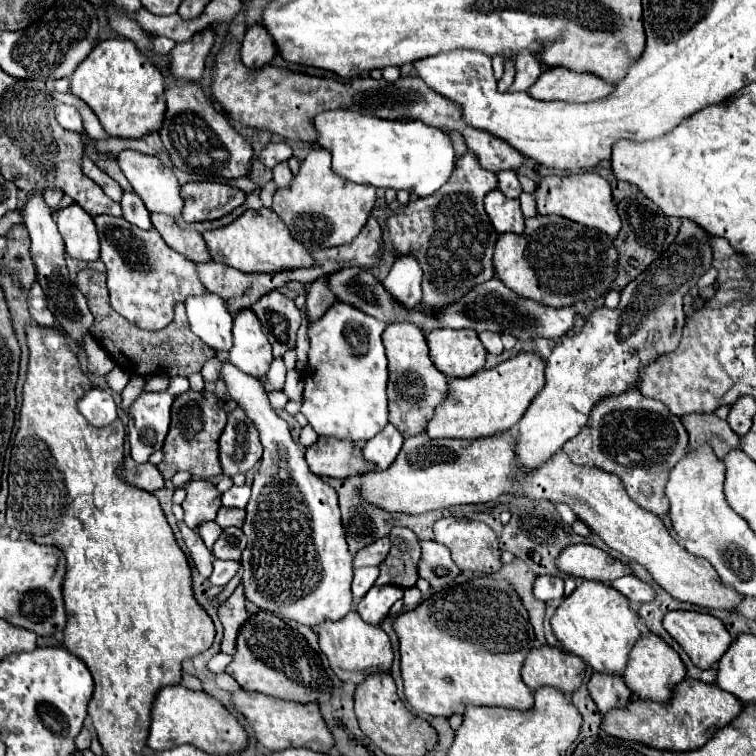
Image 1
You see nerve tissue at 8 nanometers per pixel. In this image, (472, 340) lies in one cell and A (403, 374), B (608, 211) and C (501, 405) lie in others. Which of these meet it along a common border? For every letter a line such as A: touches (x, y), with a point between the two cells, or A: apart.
A: touches (432, 360)
B: apart
C: touches (466, 377)

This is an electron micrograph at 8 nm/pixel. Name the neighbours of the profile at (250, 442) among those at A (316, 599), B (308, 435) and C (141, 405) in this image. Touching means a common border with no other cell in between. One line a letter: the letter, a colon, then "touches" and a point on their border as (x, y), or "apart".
A: touches (255, 426)
B: apart
C: apart

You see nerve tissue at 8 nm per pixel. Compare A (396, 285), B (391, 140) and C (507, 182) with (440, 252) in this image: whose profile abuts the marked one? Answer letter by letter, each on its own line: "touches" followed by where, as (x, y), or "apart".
A: touches (420, 269)
B: touches (441, 185)
C: touches (497, 181)

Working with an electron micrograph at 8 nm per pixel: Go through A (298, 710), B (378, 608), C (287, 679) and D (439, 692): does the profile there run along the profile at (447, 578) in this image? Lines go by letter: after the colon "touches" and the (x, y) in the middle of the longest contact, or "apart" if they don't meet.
A: apart
B: apart
C: apart
D: touches (445, 587)

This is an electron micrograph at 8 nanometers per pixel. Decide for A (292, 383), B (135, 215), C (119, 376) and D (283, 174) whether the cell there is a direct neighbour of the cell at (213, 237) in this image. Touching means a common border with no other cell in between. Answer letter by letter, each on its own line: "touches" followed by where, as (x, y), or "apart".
A: apart
B: apart
C: apart
D: apart

